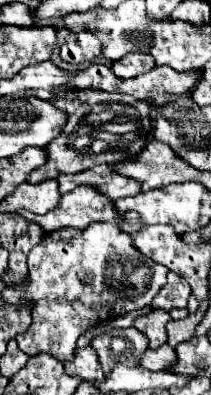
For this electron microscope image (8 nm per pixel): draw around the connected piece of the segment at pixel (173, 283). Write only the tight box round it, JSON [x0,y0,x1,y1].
[151,273,191,311]

